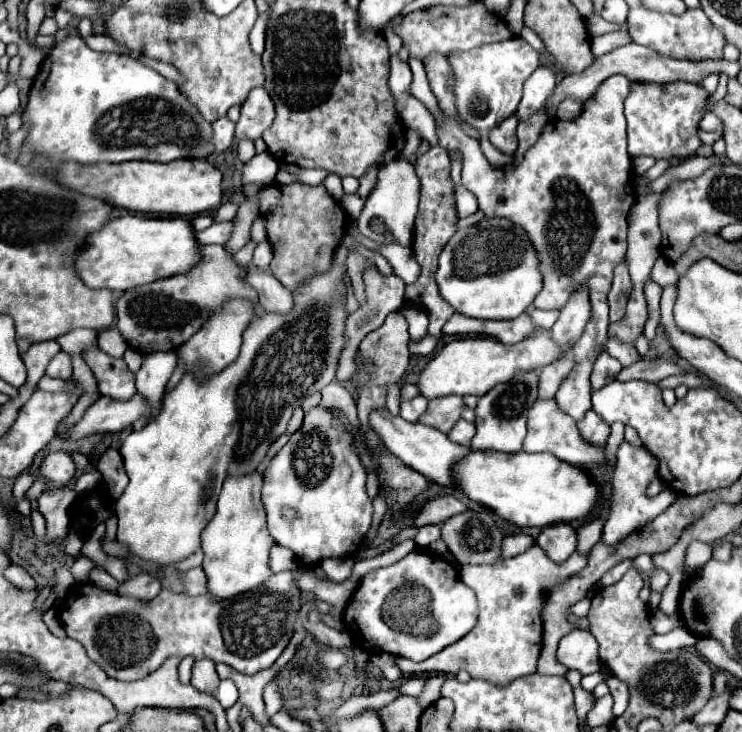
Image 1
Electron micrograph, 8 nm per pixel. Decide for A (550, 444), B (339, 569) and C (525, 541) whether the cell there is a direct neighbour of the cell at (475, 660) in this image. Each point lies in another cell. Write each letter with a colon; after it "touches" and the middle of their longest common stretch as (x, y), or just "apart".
A: apart
B: apart
C: touches (519, 553)

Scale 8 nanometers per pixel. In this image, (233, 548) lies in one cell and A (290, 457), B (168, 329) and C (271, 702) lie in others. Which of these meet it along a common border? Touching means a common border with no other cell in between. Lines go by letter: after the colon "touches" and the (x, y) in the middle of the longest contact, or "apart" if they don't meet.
A: touches (265, 511)
B: apart
C: apart

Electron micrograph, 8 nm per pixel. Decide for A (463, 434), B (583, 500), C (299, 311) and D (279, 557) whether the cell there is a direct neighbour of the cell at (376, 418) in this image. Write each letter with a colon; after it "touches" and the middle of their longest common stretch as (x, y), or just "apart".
A: touches (456, 442)
B: touches (460, 459)
C: apart
D: apart

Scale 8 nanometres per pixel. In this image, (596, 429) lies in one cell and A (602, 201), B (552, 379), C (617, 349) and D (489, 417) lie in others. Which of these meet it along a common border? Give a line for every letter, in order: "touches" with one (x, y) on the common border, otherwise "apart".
A: touches (584, 415)
B: apart
C: apart
D: apart

